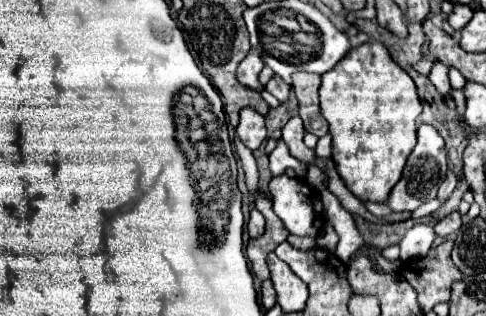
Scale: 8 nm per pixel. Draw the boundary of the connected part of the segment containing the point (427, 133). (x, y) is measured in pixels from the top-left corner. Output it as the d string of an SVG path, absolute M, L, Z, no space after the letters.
M420 124L418 126L418 144L414 146L412 154L408 156L408 162L404 166L402 178L392 188L386 204L388 204L388 208L392 212L402 212L402 210L412 212L418 206L422 206L424 202L436 198L436 192L438 192L438 188L440 188L440 184L442 184L444 178L446 178L446 148L444 148L444 140L436 132L434 126Z

